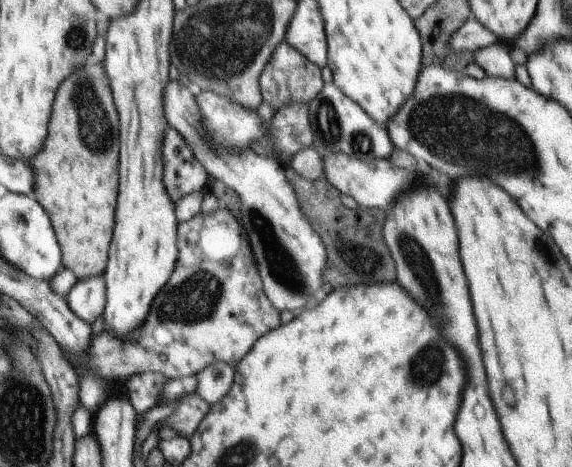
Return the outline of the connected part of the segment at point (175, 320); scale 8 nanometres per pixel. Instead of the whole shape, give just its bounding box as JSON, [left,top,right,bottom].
[84,207,282,382]

